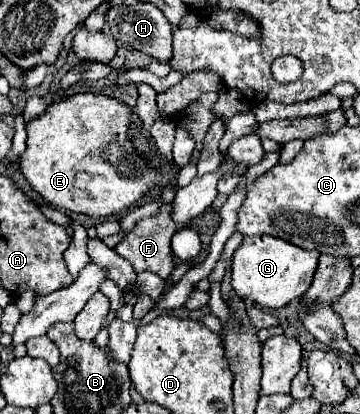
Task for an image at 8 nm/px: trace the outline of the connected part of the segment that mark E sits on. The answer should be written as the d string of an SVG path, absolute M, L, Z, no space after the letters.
M78 93L64 101L54 101L44 115L26 123L28 131L26 151L20 155L22 175L42 195L46 203L74 213L84 213L90 217L108 217L128 211L128 207L130 209L138 207L142 203L142 197L158 187L160 165L156 165L150 157L136 151L128 135L132 125L134 125L132 109L108 95Z

